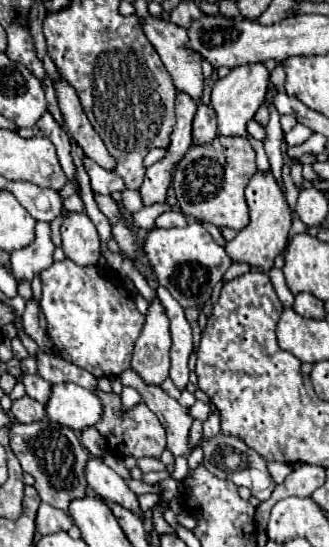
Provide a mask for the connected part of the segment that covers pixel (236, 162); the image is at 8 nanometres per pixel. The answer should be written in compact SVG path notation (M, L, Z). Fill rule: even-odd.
M217 136L211 144L189 148L187 156L183 156L173 172L173 188L185 216L243 230L249 224L249 208L243 190L255 172L255 150L247 138Z

